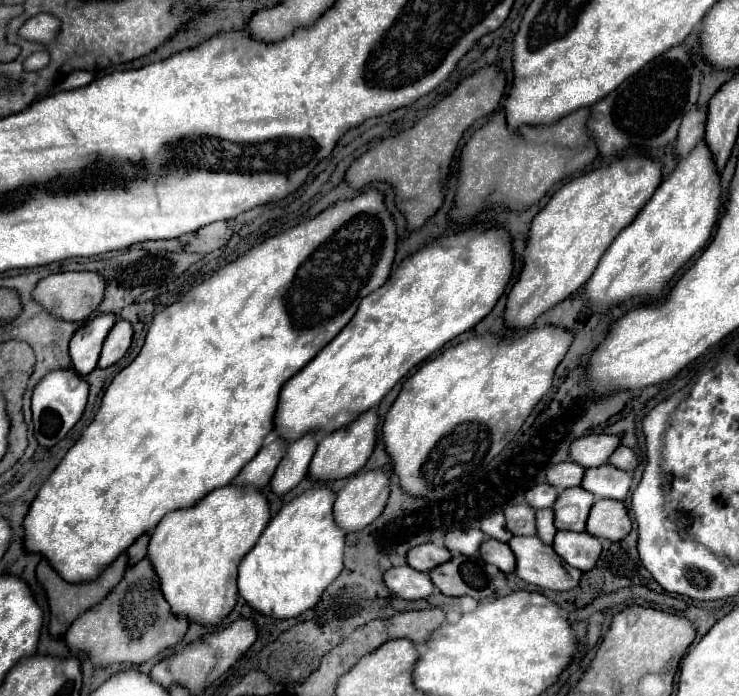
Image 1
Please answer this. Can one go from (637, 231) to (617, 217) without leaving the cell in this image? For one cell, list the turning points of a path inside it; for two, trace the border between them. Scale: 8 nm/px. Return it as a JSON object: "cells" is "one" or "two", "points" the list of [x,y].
{"cells":"two","points":[[596,269],[604,252],[614,242],[616,236],[636,219],[640,210],[654,195],[661,181]]}

